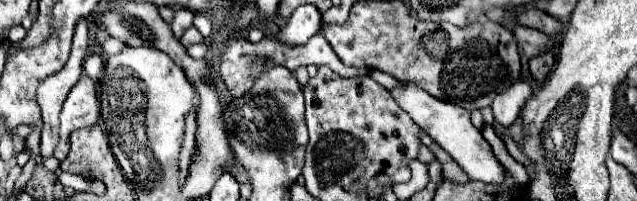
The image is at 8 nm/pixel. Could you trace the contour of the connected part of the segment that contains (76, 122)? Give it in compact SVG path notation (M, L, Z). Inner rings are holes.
M80 79L68 99L64 101L60 113L60 141L54 149L54 157L64 161L70 151L70 133L76 129L88 129L98 123L100 115L100 101L96 97L96 87L92 79Z

